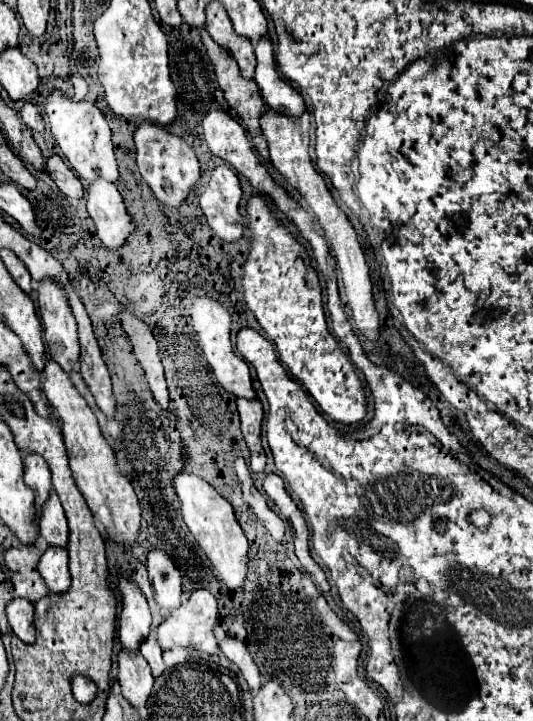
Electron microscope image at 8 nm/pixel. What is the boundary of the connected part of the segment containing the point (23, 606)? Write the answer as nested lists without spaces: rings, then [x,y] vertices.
[[[22,597],[12,599],[6,607],[6,615],[16,637],[20,637],[24,643],[32,643],[36,639],[34,605],[28,599],[22,599]]]

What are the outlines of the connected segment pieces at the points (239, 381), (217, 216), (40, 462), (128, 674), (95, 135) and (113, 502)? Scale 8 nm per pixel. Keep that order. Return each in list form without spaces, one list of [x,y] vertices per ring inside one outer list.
[[[200,297],[194,301],[192,305],[192,311],[190,311],[190,317],[192,317],[192,325],[194,325],[194,331],[198,333],[198,339],[200,339],[200,347],[218,379],[218,383],[230,391],[234,397],[244,397],[244,399],[256,399],[256,389],[252,387],[252,379],[250,379],[250,369],[246,365],[244,359],[240,359],[232,347],[232,341],[230,341],[230,313],[224,309],[224,305],[220,305],[218,301],[214,299],[208,299],[208,297]]]
[[[220,165],[212,171],[210,183],[200,195],[200,207],[212,233],[224,243],[232,245],[246,237],[244,217],[240,213],[242,187],[236,171]]]
[[[28,453],[24,455],[24,481],[36,495],[36,519],[42,515],[42,505],[48,499],[48,493],[52,489],[52,479],[48,471],[48,463],[42,455]]]
[[[122,649],[118,653],[118,681],[122,695],[130,705],[146,705],[152,691],[152,673],[140,651],[130,653]]]
[[[54,89],[48,95],[44,107],[46,107],[46,115],[50,119],[52,135],[64,155],[63,159],[70,163],[74,173],[88,183],[92,183],[96,179],[106,179],[106,181],[118,183],[120,173],[118,173],[118,163],[116,163],[116,157],[112,151],[110,127],[102,115],[102,111],[94,103],[74,101],[70,97],[64,97],[62,91],[58,91],[58,89]]]
[[[54,359],[46,361],[44,375],[46,375],[44,393],[50,405],[54,407],[54,411],[58,413],[58,419],[62,421],[60,429],[62,429],[64,445],[70,457],[68,459],[70,469],[72,469],[74,481],[78,483],[80,493],[84,495],[90,511],[98,517],[98,523],[106,529],[112,541],[116,541],[118,545],[134,545],[138,539],[138,531],[140,531],[140,505],[132,489],[132,483],[118,471],[114,451],[106,443],[98,427],[96,415],[92,413],[84,397],[72,385],[70,375],[62,371],[62,367]]]

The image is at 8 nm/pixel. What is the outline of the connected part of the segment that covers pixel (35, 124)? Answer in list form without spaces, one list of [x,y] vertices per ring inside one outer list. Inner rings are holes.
[[[26,103],[22,107],[22,111],[20,111],[20,117],[32,131],[44,131],[42,115],[40,115],[40,111],[38,111],[38,107],[34,103]]]

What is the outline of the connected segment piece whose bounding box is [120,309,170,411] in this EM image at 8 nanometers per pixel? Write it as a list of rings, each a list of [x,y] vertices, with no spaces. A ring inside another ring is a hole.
[[[126,309],[120,311],[120,321],[122,321],[122,327],[128,333],[132,345],[134,345],[134,355],[146,373],[146,379],[150,383],[150,389],[152,389],[156,403],[166,411],[170,397],[168,397],[168,389],[166,389],[162,363],[158,357],[158,345],[156,345],[156,339],[152,335],[150,327],[144,321],[140,321],[138,317],[134,317],[132,313],[128,313]]]

